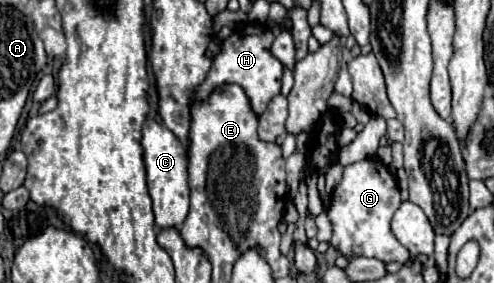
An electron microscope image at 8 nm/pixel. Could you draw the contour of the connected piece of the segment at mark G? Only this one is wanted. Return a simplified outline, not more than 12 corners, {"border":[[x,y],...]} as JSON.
{"border":[[377,159],[343,167],[327,217],[345,257],[405,263],[389,223],[395,177]]}

